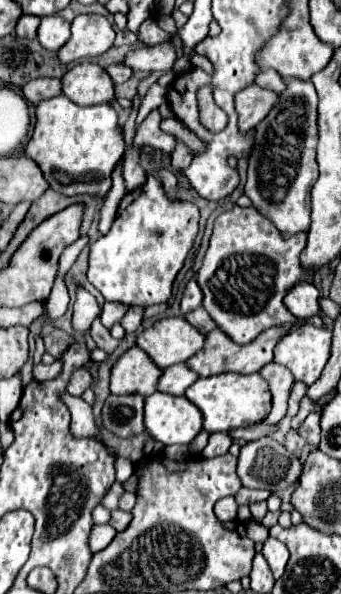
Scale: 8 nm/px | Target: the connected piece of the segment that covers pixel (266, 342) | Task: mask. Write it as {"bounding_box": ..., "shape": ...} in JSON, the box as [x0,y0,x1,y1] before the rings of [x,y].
{"bounding_box":[188,326,290,376],"shape":[[[276,326],[276,328],[268,328],[262,334],[258,334],[258,338],[254,338],[248,344],[236,344],[234,340],[230,340],[220,328],[212,330],[212,334],[206,336],[206,344],[204,350],[200,350],[200,354],[194,354],[188,360],[188,366],[198,372],[200,376],[214,376],[214,374],[222,374],[222,372],[242,372],[242,374],[252,374],[252,372],[260,372],[262,366],[270,364],[274,360],[274,348],[280,342],[282,336],[286,336],[290,330],[290,326]]]}

